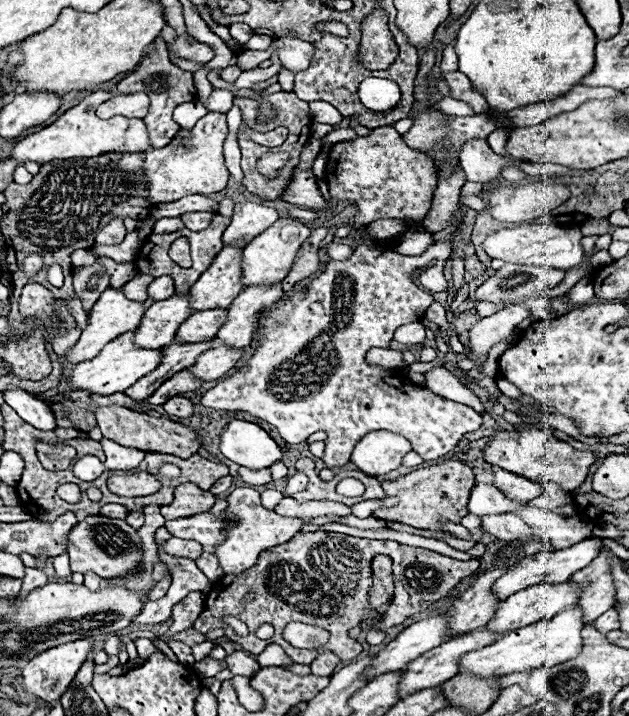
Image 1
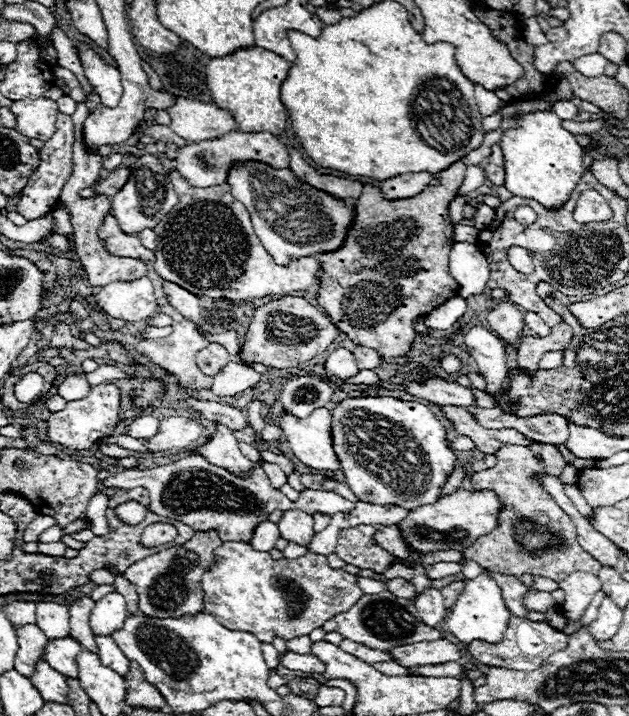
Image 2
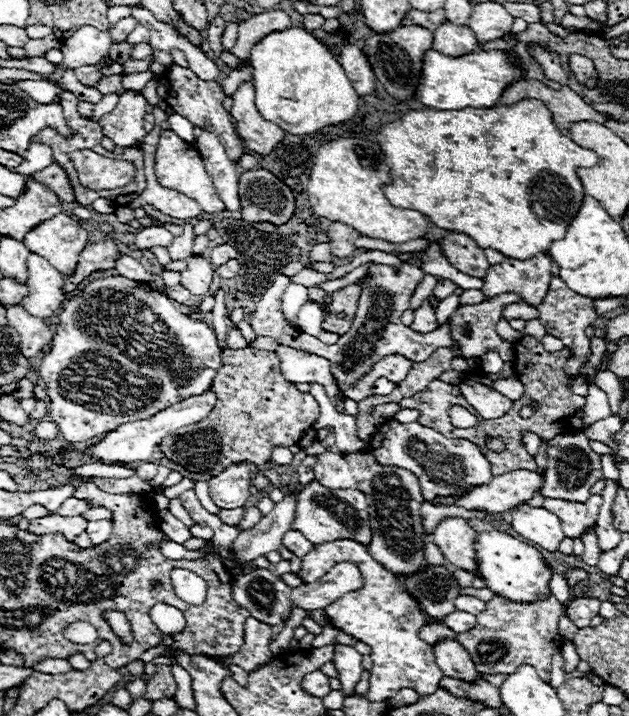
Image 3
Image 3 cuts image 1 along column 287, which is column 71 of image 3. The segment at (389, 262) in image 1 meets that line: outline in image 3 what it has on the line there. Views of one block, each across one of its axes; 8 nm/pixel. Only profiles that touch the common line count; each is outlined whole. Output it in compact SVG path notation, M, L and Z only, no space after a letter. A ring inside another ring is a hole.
M124 276L92 280L62 306L58 318L52 350L38 370L46 382L50 416L68 442L106 434L120 424L204 394L222 366L214 328L176 310L170 298ZM66 384L72 396L64 394Z

